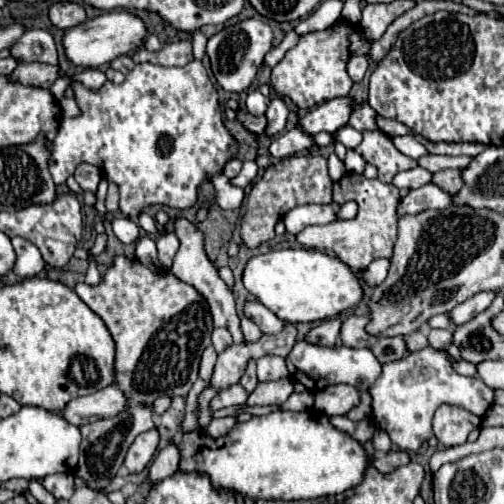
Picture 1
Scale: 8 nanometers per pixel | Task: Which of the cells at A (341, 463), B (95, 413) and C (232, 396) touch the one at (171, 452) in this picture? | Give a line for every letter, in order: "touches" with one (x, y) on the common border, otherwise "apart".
A: touches (179, 454)
B: apart
C: apart

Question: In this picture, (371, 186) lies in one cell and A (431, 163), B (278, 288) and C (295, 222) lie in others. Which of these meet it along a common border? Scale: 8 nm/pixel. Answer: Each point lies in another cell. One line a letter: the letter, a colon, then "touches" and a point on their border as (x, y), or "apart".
A: apart
B: touches (329, 254)
C: touches (314, 225)

